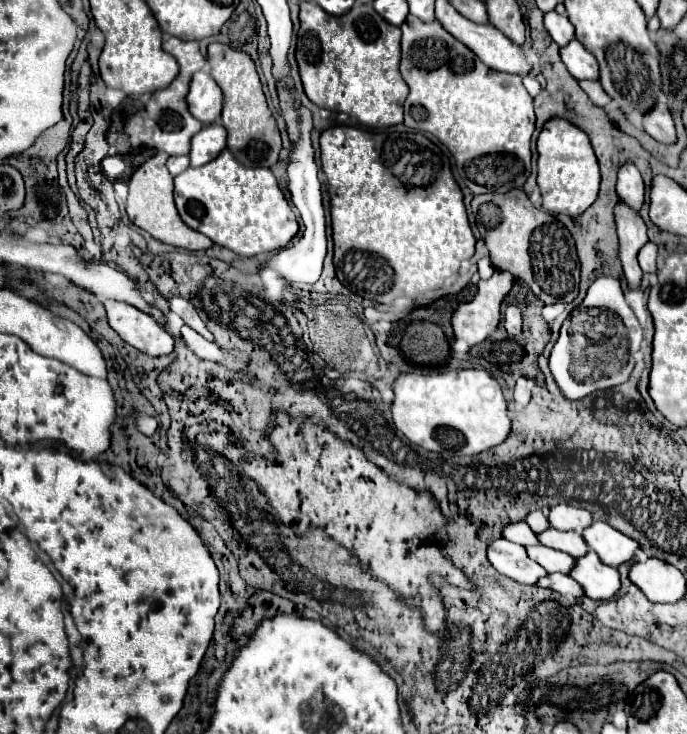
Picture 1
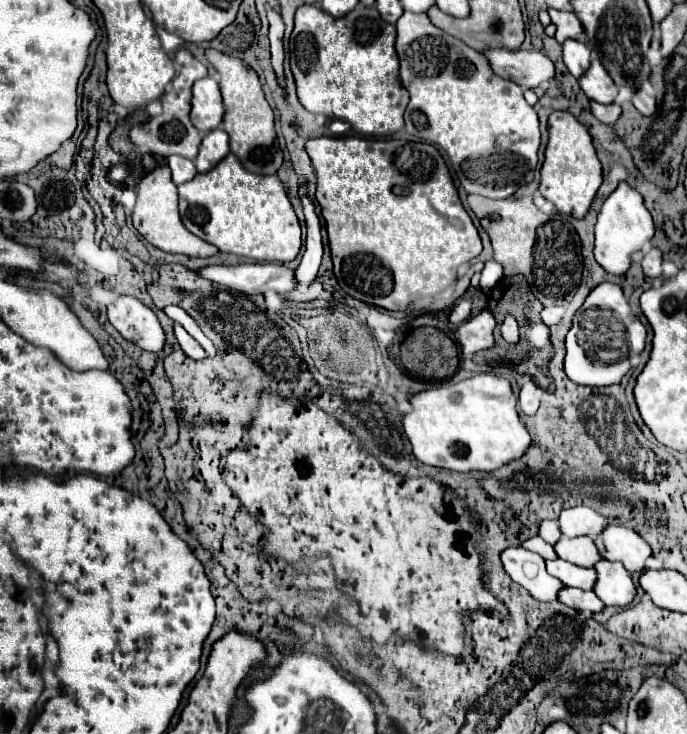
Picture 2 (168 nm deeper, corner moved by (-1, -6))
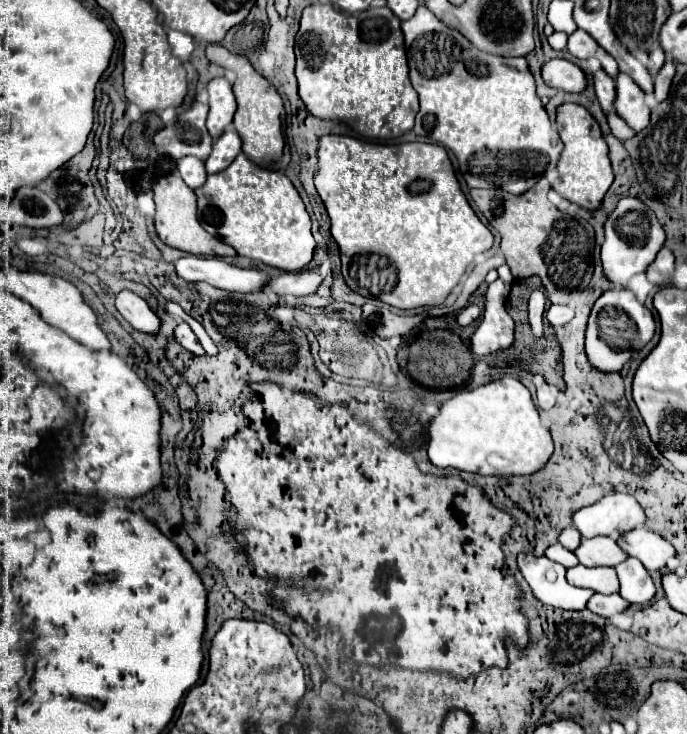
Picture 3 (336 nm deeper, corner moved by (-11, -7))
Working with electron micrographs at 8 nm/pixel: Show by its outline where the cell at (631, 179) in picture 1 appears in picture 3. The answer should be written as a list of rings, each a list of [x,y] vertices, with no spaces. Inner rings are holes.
[[[622,198],[616,206],[616,210],[610,214],[610,218],[604,224],[606,230],[606,240],[602,244],[602,268],[604,268],[604,276],[620,288],[626,288],[630,278],[634,274],[644,272],[650,262],[656,258],[658,250],[664,246],[664,230],[656,220],[656,214],[644,206],[640,200],[636,198]]]

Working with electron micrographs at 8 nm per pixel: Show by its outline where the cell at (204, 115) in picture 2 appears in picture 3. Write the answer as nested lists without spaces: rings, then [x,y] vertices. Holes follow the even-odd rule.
[[[214,78],[208,82],[210,94],[210,112],[208,112],[208,132],[216,140],[228,124],[232,124],[232,116],[236,112],[236,98],[232,92],[232,84],[226,78]]]

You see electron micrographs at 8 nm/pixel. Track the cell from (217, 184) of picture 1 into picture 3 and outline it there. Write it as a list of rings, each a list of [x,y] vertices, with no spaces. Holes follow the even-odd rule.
[[[240,154],[226,170],[208,176],[196,194],[208,198],[208,204],[198,204],[202,228],[230,244],[240,256],[286,272],[298,272],[312,260],[316,242],[310,232],[310,216],[284,172],[260,168]]]

